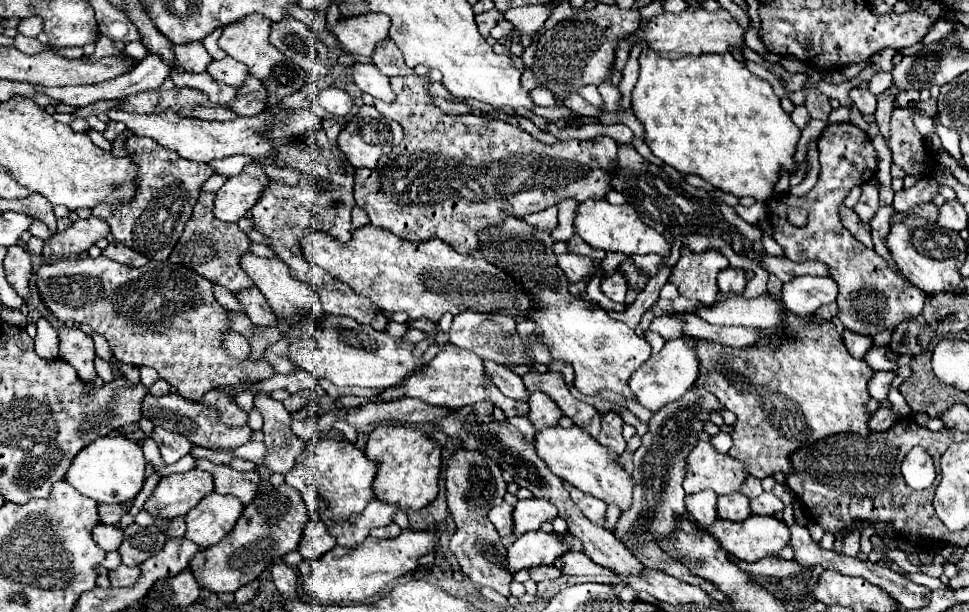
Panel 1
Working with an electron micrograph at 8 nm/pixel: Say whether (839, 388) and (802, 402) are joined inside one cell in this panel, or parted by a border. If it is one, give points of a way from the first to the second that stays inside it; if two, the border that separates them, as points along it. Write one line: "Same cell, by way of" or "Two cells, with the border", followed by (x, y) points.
Same cell, by way of (822, 396)

